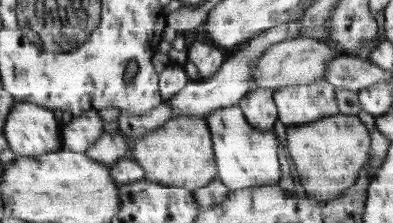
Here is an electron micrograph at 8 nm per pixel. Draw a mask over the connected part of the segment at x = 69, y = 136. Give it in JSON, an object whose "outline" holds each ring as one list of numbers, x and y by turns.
{"outline":[[90,110,62,126,61,135,64,143,62,149,86,152,105,135,104,119,98,110]]}

